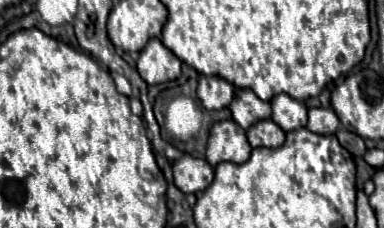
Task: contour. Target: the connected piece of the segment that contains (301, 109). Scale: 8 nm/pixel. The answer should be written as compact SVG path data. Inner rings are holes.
M286 93L274 95L270 99L272 105L272 121L278 123L284 131L294 131L298 127L306 127L306 105L302 101L292 99Z

